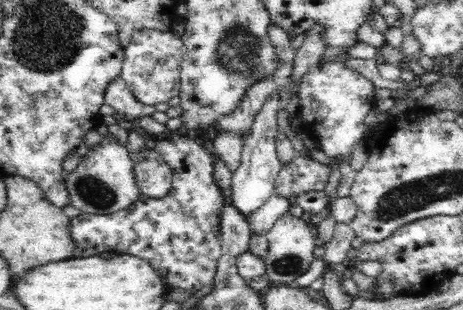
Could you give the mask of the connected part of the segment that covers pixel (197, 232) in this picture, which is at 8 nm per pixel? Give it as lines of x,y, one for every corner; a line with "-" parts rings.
184,131
168,132
156,140
155,150
166,160
173,171
172,187
166,197
154,199
141,194
126,209
108,215
92,215
81,212
70,218
70,234
76,242
74,255
93,256
104,252
116,252
142,258
154,267
163,278
165,287
179,287
194,294
198,289
214,283
217,263
221,256
221,215
224,194
214,180
214,156
186,135

